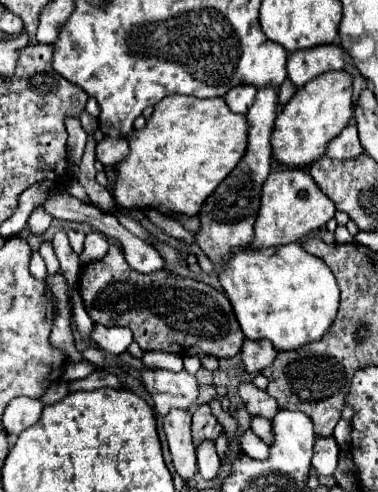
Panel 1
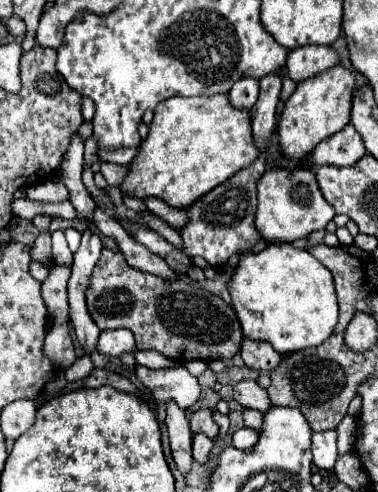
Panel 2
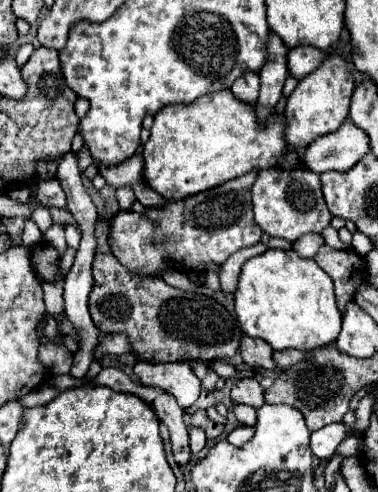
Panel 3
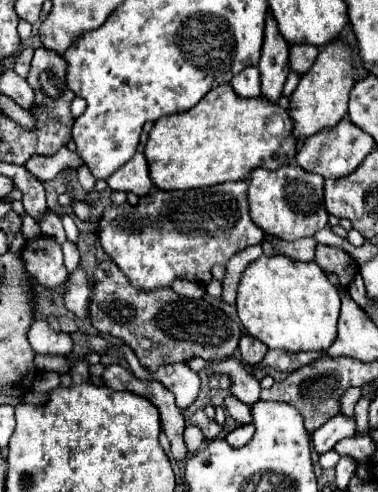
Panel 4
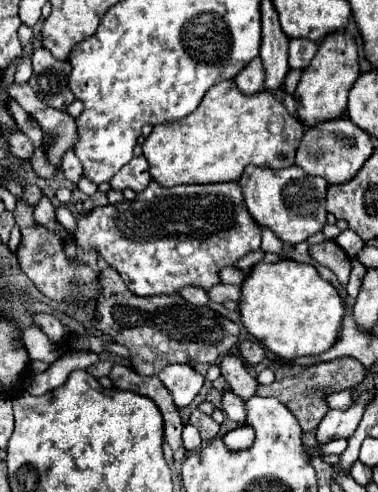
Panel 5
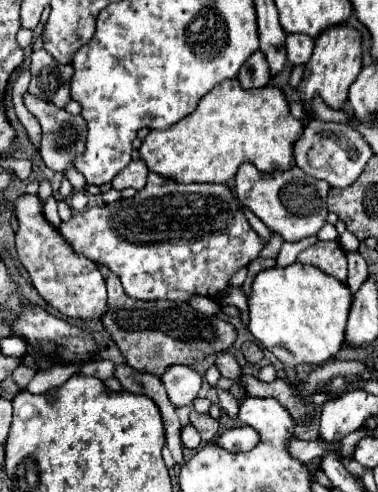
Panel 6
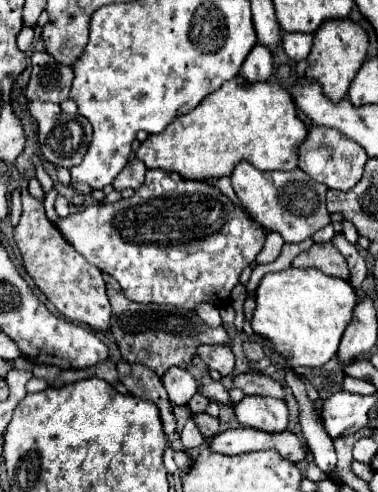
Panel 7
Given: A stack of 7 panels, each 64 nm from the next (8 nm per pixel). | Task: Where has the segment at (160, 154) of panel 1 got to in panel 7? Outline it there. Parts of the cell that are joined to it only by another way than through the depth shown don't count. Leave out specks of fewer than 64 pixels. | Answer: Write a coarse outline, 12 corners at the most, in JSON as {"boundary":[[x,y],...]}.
{"boundary":[[276,80],[224,82],[136,152],[184,180],[296,168]]}

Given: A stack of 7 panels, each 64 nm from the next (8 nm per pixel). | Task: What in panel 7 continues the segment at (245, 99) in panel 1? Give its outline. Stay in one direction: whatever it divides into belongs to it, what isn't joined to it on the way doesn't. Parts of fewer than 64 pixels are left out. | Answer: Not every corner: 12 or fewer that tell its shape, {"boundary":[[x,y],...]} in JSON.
{"boundary":[[260,44],[244,60],[240,76],[246,82],[266,82],[274,64]]}

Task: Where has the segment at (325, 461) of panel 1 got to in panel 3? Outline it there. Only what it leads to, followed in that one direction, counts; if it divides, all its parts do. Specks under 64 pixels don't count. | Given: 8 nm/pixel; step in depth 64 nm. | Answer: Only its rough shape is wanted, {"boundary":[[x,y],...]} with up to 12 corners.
{"boundary":[[330,424],[312,432],[314,456],[332,460],[338,444],[346,438],[344,424]]}

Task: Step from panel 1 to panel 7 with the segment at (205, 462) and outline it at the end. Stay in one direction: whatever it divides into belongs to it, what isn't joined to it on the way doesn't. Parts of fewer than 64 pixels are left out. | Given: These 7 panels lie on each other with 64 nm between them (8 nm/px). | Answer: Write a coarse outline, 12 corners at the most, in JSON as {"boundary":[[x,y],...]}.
{"boundary":[[188,418],[180,440],[184,448],[198,448],[204,436]]}

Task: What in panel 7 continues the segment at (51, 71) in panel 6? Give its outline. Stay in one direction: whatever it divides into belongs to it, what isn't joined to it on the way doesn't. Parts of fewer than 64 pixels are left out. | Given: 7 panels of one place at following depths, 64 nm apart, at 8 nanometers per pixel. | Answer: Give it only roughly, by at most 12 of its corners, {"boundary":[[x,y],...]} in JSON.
{"boundary":[[32,54],[28,100],[64,102],[74,72]]}

